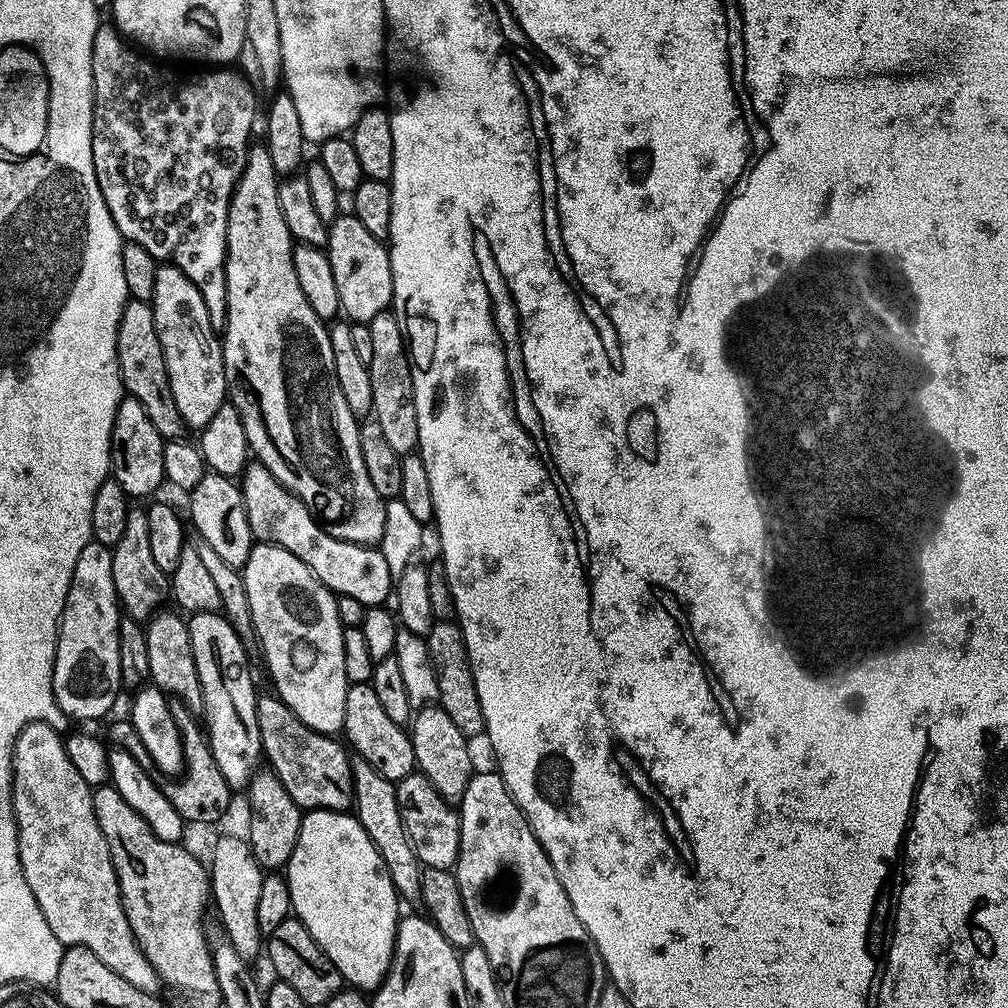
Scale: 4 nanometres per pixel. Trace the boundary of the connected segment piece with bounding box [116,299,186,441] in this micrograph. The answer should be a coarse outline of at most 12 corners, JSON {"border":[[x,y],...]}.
{"border":[[129,299],[116,353],[124,391],[165,441],[186,425],[149,301]]}

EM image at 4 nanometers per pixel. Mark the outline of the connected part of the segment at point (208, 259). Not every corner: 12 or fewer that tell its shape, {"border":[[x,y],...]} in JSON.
{"border":[[94,34],[92,153],[125,241],[226,318],[256,92]]}

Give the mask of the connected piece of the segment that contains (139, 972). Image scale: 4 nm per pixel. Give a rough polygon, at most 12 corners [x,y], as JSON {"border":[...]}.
{"border":[[49,724],[12,748],[24,877],[60,944],[160,977],[124,914],[93,789]]}

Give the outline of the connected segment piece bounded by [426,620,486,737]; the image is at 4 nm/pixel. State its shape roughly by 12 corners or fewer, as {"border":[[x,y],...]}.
{"border":[[459,623],[426,637],[446,710],[467,737],[486,732]]}

